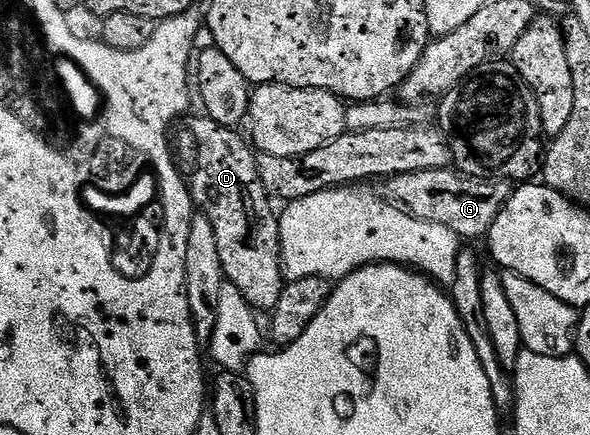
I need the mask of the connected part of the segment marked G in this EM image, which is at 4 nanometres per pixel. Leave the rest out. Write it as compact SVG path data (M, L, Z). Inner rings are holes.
M439 169L436 171L413 171L403 175L392 175L385 180L384 198L407 211L412 217L432 221L436 225L445 225L452 229L459 240L474 241L489 236L492 221L504 209L510 199L511 184L505 179L477 179L464 175L457 169Z

